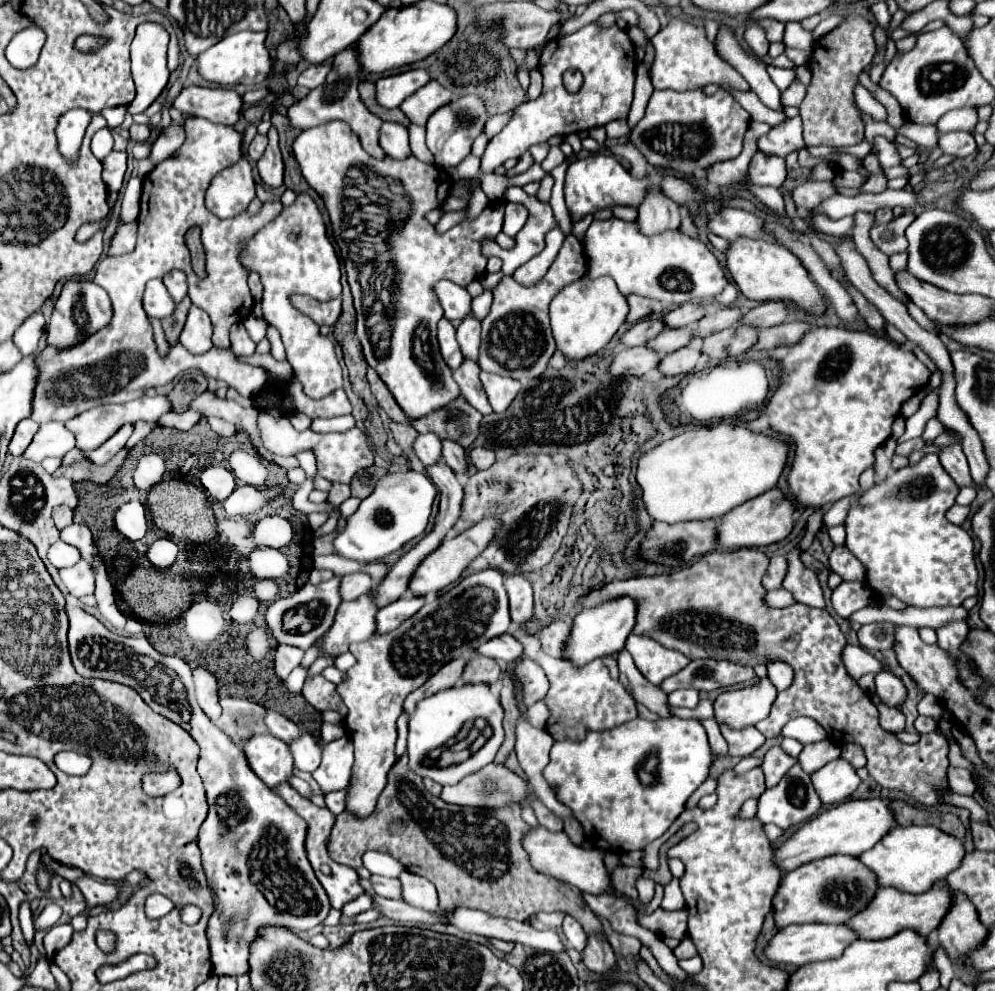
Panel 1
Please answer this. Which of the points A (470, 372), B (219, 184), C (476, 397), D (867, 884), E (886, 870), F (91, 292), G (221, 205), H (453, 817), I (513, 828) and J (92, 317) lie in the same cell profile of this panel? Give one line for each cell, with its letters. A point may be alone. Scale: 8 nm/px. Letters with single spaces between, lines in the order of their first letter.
A C
B G
D
E
F J
H I

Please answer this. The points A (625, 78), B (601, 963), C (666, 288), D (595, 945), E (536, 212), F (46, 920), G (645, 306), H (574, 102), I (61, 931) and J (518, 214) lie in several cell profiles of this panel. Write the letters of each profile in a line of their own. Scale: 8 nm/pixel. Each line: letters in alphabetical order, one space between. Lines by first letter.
A H
B D
C
E
F
G
I
J

